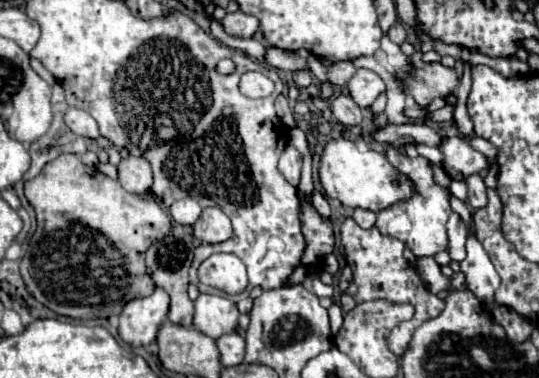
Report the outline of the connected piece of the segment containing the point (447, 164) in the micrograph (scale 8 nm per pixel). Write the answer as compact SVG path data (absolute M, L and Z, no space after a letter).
M442 138L442 144L438 148L444 156L444 172L454 180L466 180L468 176L488 168L486 156L476 152L466 138Z

